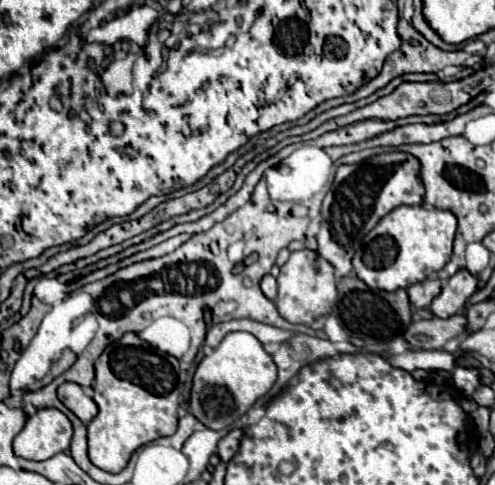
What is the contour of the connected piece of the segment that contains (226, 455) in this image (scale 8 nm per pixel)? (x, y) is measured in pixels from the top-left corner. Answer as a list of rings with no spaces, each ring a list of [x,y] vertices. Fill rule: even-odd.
[[[231,430],[221,442],[219,442],[219,456],[223,462],[229,462],[233,458],[233,454],[239,450],[239,444],[241,444],[241,438],[243,438],[243,430]]]

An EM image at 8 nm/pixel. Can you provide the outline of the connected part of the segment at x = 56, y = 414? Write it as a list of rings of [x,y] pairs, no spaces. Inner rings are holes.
[[[41,408],[29,416],[23,430],[13,440],[17,456],[27,460],[47,460],[69,448],[73,428],[69,418],[57,408]]]

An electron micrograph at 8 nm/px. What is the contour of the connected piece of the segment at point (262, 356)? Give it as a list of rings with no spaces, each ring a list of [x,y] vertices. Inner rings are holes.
[[[229,332],[223,342],[205,356],[193,376],[189,410],[191,414],[211,430],[229,428],[237,422],[257,398],[267,394],[277,378],[277,366],[263,350],[261,342],[249,332]]]

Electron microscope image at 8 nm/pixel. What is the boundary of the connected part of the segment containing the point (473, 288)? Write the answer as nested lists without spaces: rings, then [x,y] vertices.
[[[459,270],[451,276],[445,284],[441,294],[431,302],[431,312],[439,318],[449,318],[465,308],[465,302],[477,292],[477,276],[469,274],[467,270]]]

